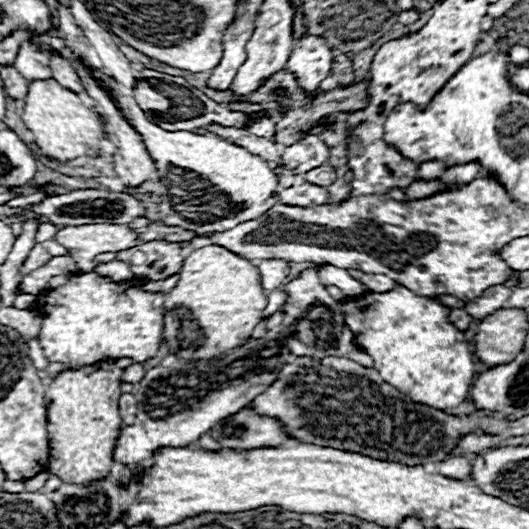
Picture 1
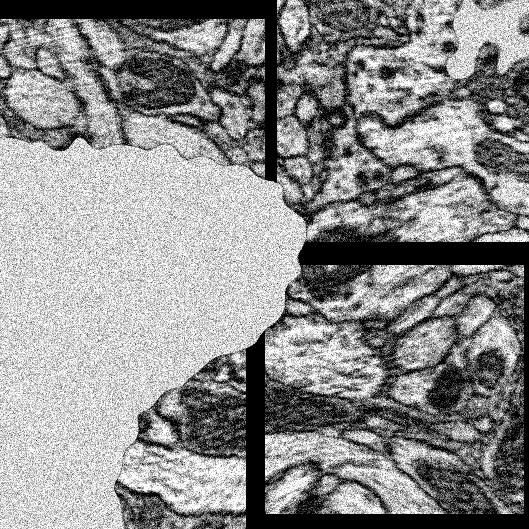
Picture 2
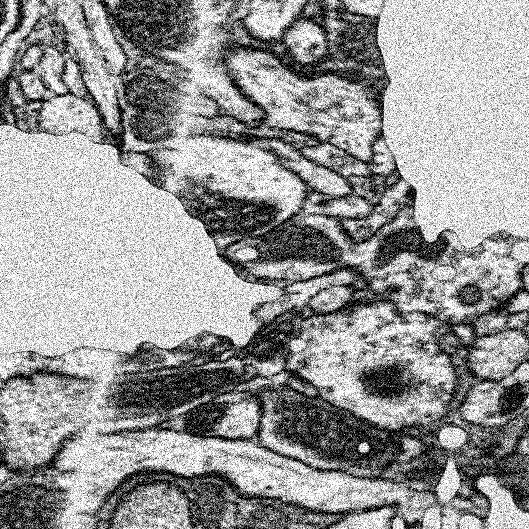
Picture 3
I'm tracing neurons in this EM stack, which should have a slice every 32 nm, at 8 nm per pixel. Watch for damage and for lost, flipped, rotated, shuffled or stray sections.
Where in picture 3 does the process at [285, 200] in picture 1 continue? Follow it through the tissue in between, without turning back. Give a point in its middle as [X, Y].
[355, 207]

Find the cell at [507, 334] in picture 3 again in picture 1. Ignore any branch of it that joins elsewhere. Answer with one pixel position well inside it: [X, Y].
[500, 339]

